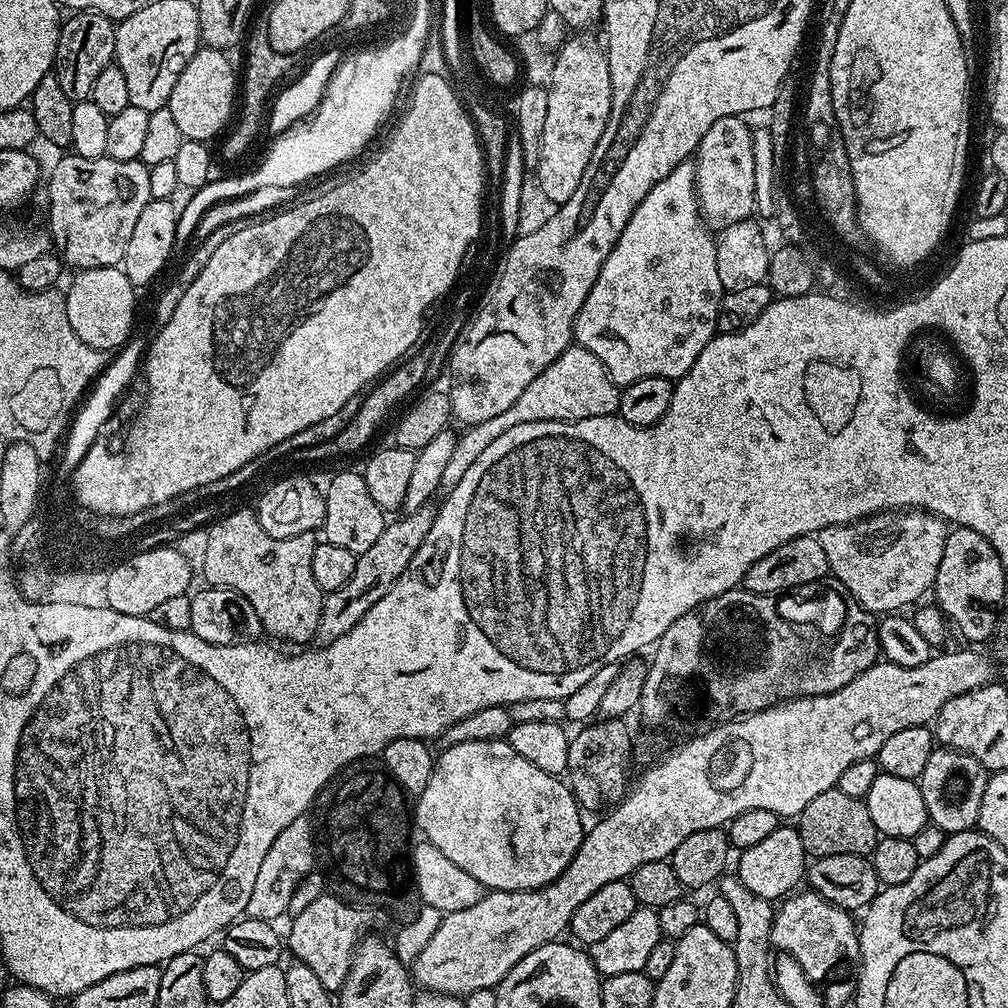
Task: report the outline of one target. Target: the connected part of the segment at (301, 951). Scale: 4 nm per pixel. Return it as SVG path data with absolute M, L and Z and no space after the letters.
M325 894L317 898L313 904L306 906L302 914L291 917L292 929L286 932L286 948L293 952L295 959L301 964L310 966L314 975L321 980L322 986L333 994L339 993L342 982L346 982L346 974L350 970L352 951L356 949L365 935L368 920L359 907L347 900L341 900L335 894Z

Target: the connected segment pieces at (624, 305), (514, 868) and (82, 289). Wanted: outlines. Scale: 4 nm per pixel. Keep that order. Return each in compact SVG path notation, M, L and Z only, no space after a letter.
M695 163L679 164L642 198L638 210L634 210L630 222L626 222L626 228L617 238L614 250L610 250L606 262L602 262L602 270L576 315L575 343L590 350L590 354L606 366L617 386L655 376L673 382L679 380L717 335L716 319L725 290L718 278L716 245L717 237L704 223L700 203L696 201Z
M507 739L462 742L462 746L450 746L443 749L435 757L430 782L426 782L426 790L422 790L422 794L414 804L414 820L415 823L416 820L420 823L420 828L424 831L423 839L427 843L438 846L438 850L442 850L442 854L446 854L446 858L450 858L450 862L454 862L454 866L462 866L462 870L466 870L466 874L478 878L478 882L483 884L485 889L493 892L525 892L531 888L545 888L547 884L554 882L558 878L558 874L562 874L562 870L566 870L566 866L570 866L578 846L584 841L586 824L580 821L580 816L582 817L582 809L576 803L571 787L561 777L546 774L546 770L538 770L538 766L534 766L534 762L526 762L526 758L522 758L522 754L518 754L508 745Z
M123 267L85 268L77 271L72 285L66 288L66 318L70 318L70 327L74 334L86 342L86 346L100 352L111 353L122 347L133 335L132 323L136 320L137 289L126 278Z

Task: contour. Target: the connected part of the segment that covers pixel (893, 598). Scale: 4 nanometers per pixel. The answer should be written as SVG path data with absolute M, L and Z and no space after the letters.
M889 510L853 524L823 528L818 539L826 554L829 573L836 575L841 585L836 584L849 597L852 595L851 599L865 613L896 614L907 604L915 605L921 599L919 596L935 585L949 531L949 525L932 512Z

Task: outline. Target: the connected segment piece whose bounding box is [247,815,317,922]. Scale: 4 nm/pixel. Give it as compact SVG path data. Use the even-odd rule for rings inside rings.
M303 815L294 822L290 822L290 826L286 826L286 830L282 830L282 834L278 834L278 838L274 838L274 846L270 846L270 851L266 853L266 859L258 870L258 878L254 881L254 891L250 894L247 915L253 920L279 921L279 916L283 917L288 911L290 897L294 895L294 886L298 886L298 882L302 882L302 878L306 878L306 874L313 871L316 859L314 824L307 815Z

